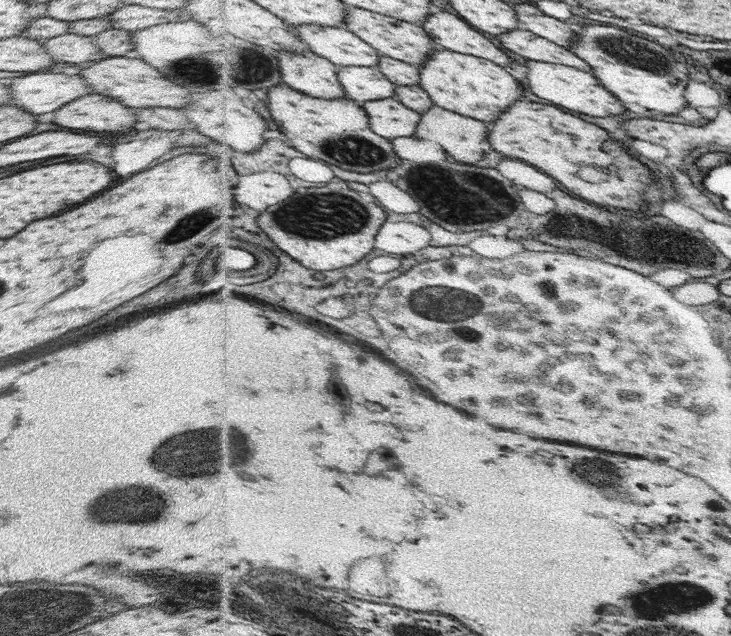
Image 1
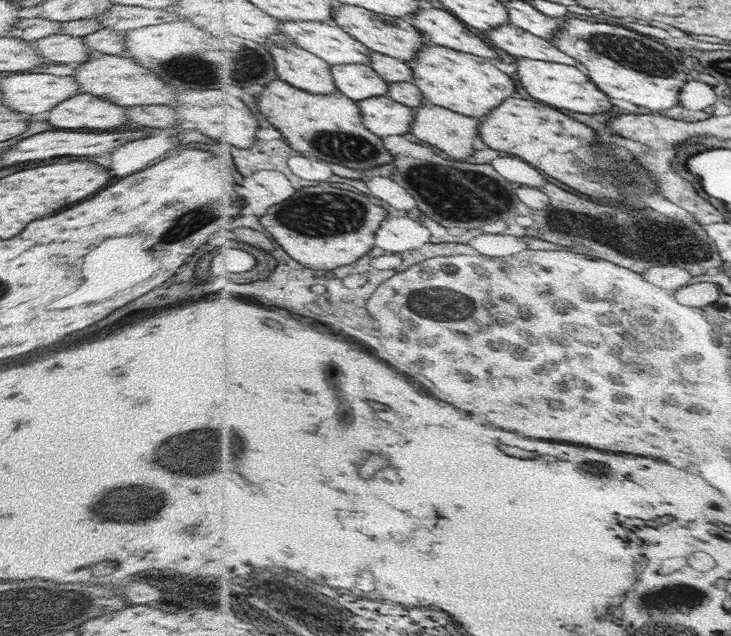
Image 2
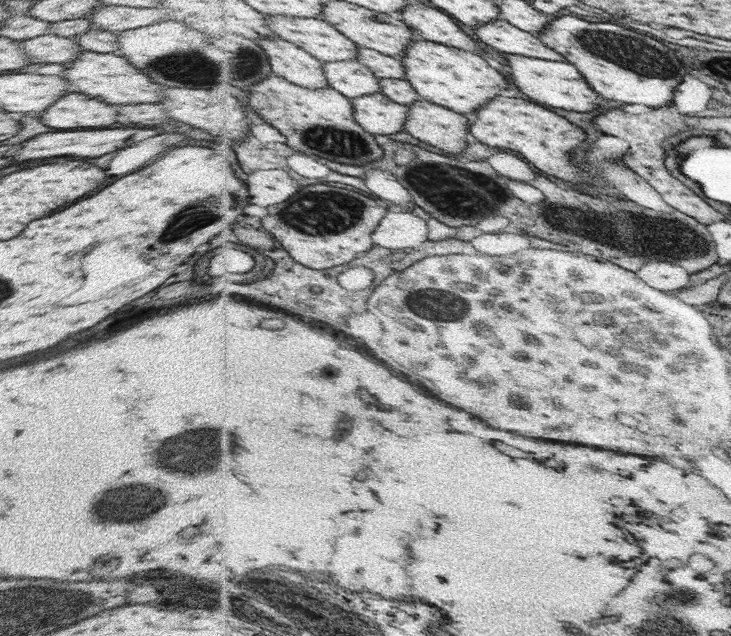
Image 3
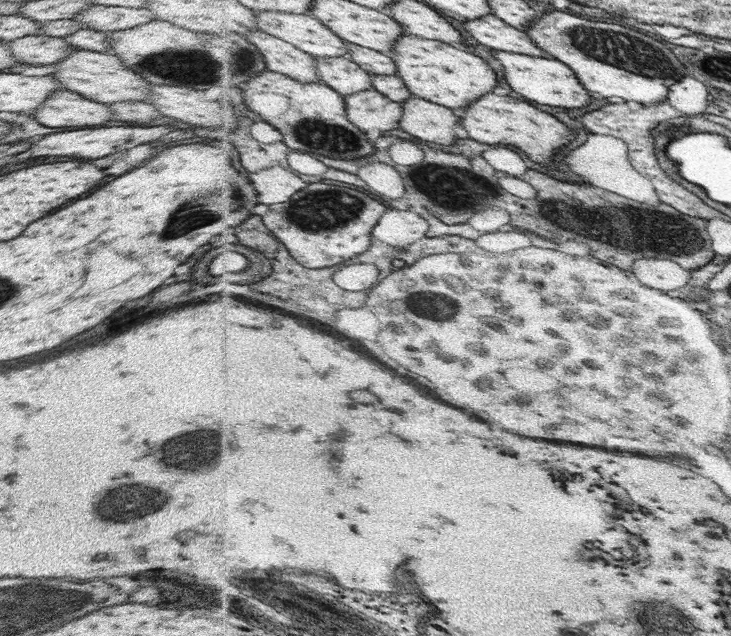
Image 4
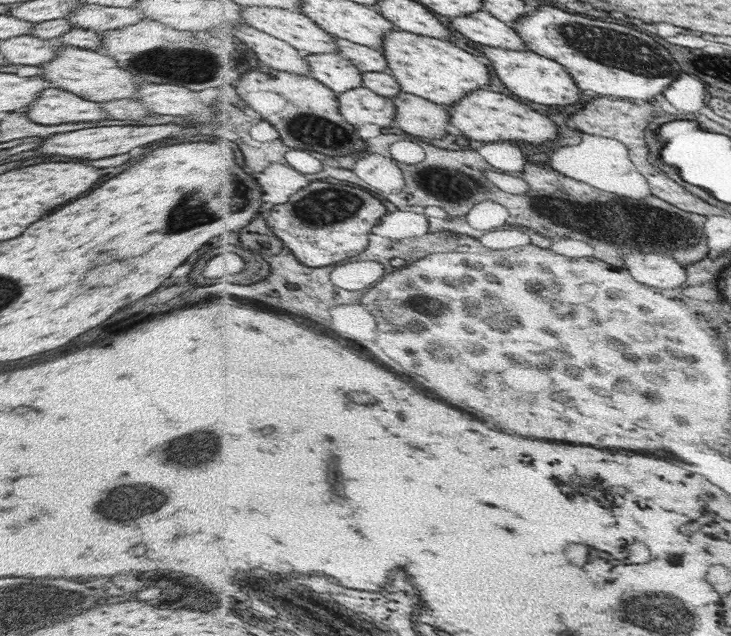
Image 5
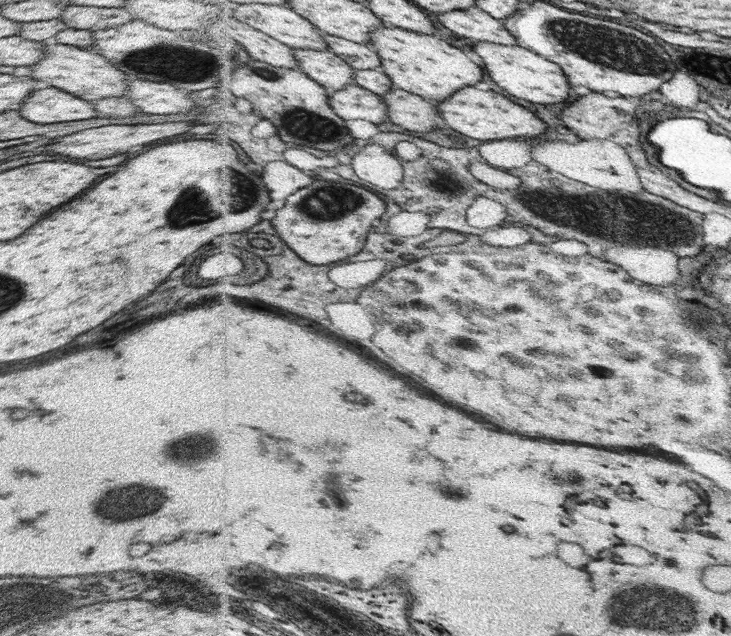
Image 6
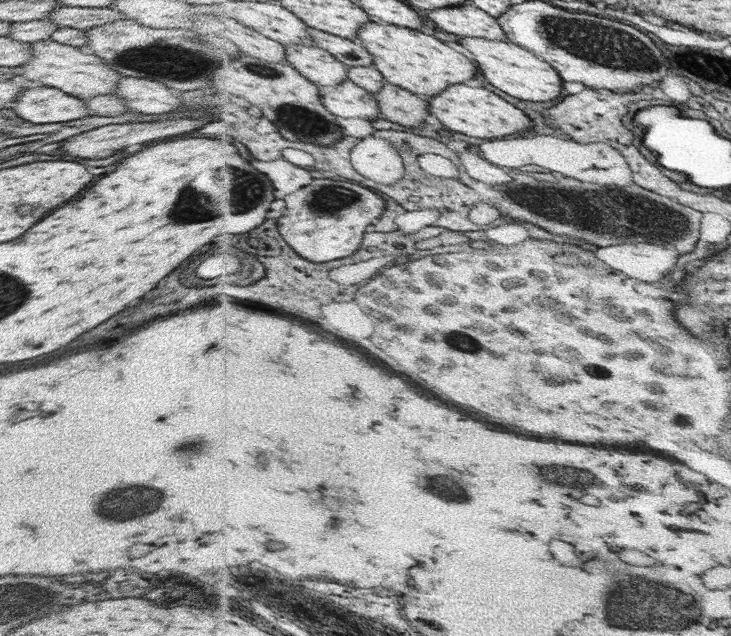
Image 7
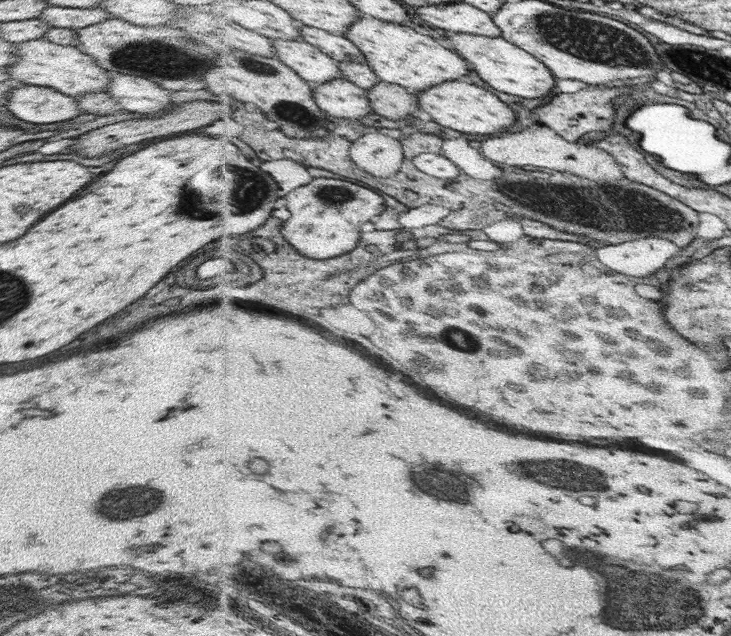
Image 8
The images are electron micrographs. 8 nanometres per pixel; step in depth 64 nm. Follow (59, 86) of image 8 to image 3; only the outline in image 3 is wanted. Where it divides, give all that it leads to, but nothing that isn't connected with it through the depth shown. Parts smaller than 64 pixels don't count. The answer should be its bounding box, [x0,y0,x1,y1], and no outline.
[64,51,164,104]

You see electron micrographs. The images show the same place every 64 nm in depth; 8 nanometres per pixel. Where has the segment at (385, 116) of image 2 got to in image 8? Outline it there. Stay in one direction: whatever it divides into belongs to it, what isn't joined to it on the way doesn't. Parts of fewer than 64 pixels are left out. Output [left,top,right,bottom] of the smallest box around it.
[313,78,375,119]

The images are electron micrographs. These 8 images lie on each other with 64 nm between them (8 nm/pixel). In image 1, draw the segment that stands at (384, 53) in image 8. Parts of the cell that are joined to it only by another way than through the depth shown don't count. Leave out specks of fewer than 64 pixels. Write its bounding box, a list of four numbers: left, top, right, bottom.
[421,47,523,123]

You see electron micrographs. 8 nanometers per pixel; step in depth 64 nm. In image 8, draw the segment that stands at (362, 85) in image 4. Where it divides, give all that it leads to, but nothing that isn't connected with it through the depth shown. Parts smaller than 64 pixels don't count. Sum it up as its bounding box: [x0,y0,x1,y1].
[273,39,343,84]

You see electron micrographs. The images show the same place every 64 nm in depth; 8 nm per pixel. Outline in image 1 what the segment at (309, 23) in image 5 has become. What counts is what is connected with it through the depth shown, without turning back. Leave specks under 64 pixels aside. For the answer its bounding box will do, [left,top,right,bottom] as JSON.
[295,24,384,68]

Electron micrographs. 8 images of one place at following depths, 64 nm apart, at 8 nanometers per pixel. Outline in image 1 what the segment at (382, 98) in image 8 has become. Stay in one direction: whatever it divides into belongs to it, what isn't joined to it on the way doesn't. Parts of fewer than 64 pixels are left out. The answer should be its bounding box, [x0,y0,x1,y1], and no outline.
[416,105,489,165]

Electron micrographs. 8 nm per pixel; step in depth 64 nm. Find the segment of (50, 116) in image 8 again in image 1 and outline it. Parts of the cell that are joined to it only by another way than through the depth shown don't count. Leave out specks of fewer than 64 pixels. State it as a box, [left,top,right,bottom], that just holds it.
[54,93,137,134]

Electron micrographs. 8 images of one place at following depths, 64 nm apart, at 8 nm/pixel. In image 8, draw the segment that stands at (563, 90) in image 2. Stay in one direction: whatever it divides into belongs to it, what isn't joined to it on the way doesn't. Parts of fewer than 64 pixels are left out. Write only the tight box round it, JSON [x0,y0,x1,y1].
[445,31,554,98]

